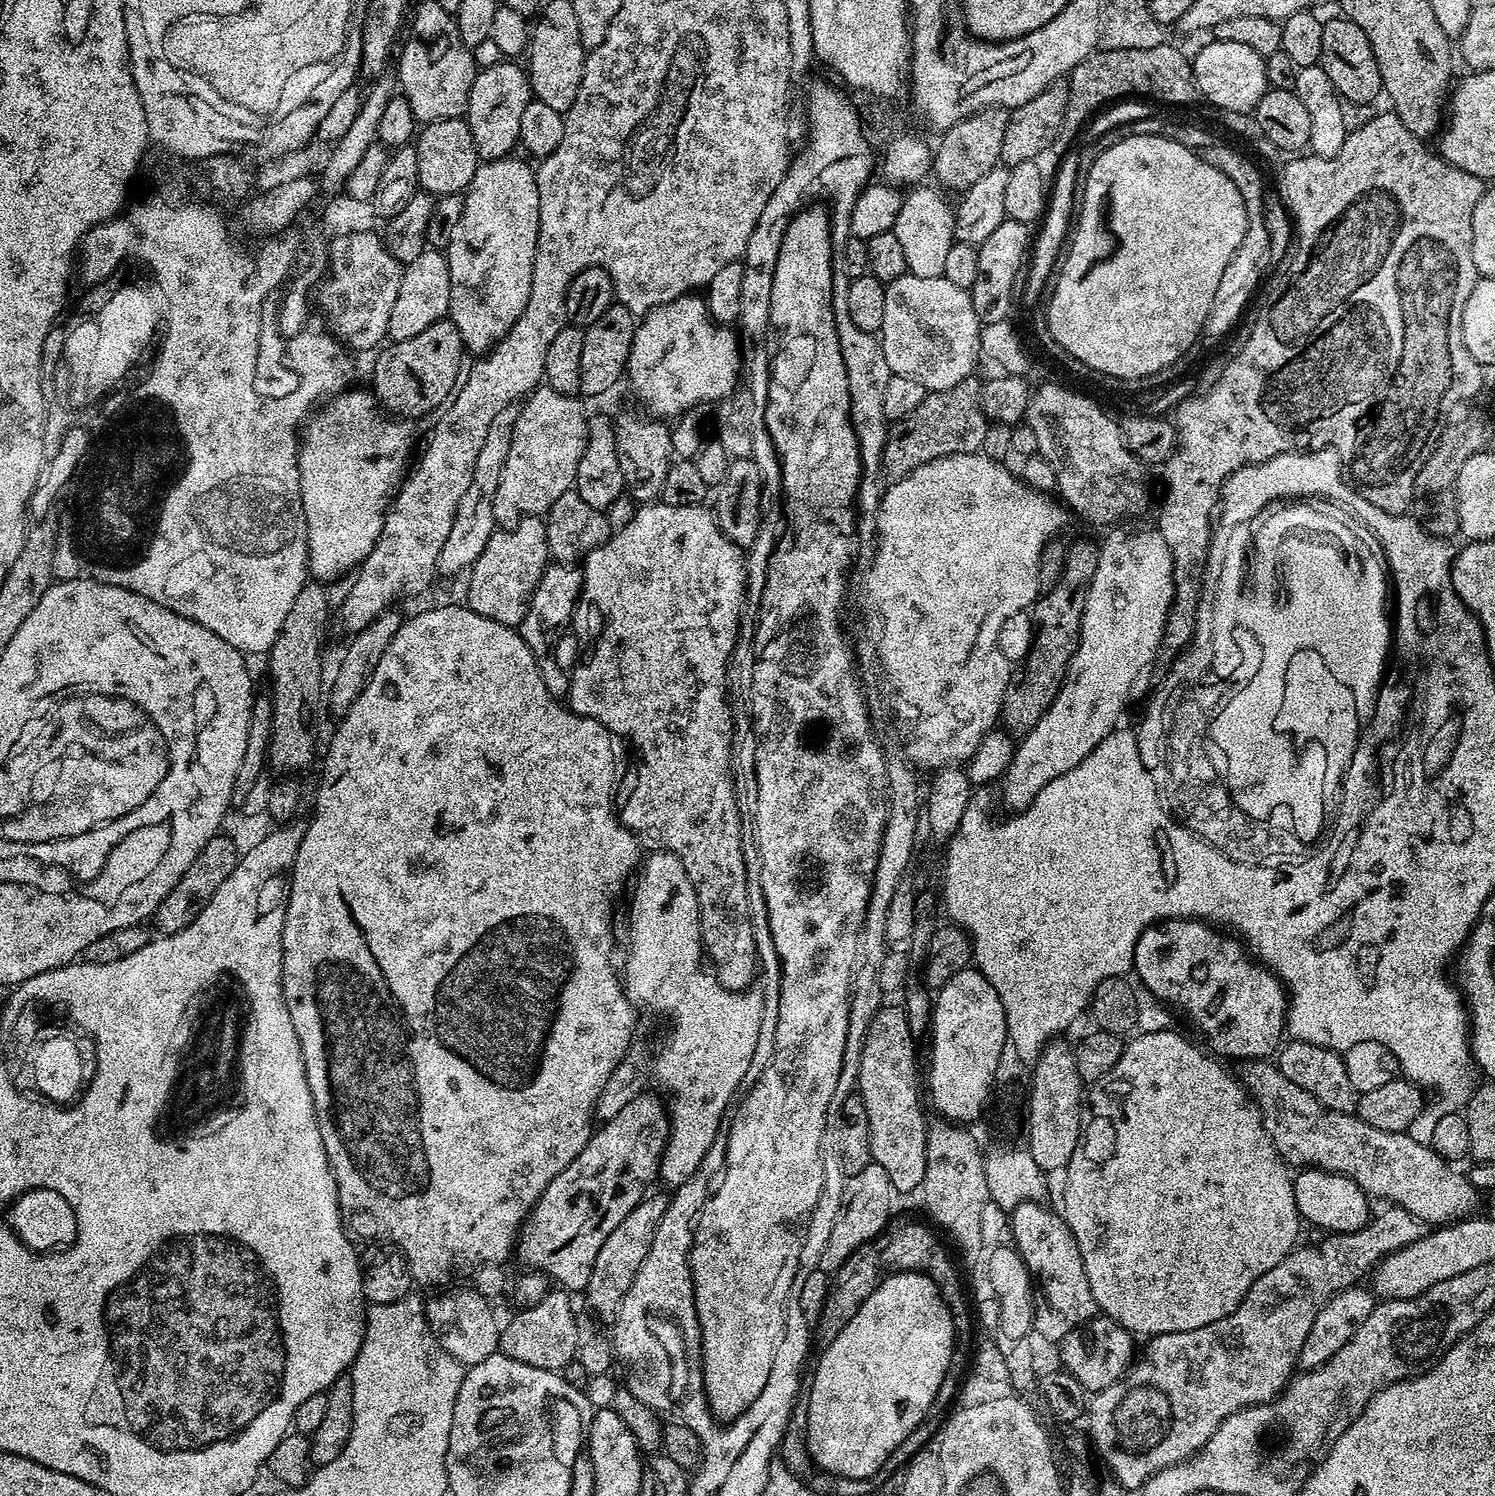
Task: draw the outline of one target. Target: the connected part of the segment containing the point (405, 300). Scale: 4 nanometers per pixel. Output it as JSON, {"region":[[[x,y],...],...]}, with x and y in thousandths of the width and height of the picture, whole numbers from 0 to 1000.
{"region":[[[284,165],[277,175],[270,177],[268,191],[266,193],[266,199],[264,200],[262,208],[259,227],[264,229],[277,226],[277,223],[282,223],[285,218],[290,218],[290,215],[300,211],[301,205],[301,178],[300,172],[296,168]]]}

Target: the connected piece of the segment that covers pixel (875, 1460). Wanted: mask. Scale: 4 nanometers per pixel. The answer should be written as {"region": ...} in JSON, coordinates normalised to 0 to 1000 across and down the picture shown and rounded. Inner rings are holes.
{"region":[[[617,850],[613,850],[597,850],[592,852],[587,858],[585,865],[577,870],[574,878],[563,886],[563,892],[555,897],[554,901],[548,904],[548,910],[546,912],[546,918],[543,920],[543,926],[540,928],[539,935],[540,937],[540,969],[543,976],[551,984],[555,984],[559,987],[571,989],[571,988],[582,988],[589,986],[592,983],[591,978],[604,967],[608,965],[609,961],[612,958],[613,954],[617,951],[619,943],[625,937],[625,932],[627,932],[627,926],[630,926],[630,921],[633,921],[633,916],[637,912],[637,904],[639,901],[639,887],[637,883],[637,879],[634,875],[633,870],[629,866],[629,861]]]}

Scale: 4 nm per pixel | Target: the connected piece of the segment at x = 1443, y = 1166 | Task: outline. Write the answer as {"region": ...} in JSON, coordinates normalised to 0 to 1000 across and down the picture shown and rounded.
{"region":[[[850,708],[845,709],[833,709],[831,709],[830,717],[828,717],[828,721],[833,727],[835,728],[835,732],[840,736],[840,739],[843,742],[843,747],[845,748],[845,755],[849,758],[849,761],[852,763],[852,766],[855,769],[855,771],[859,775],[859,777],[862,779],[866,779],[868,781],[883,781],[885,783],[893,783],[894,786],[902,786],[905,789],[910,795],[915,797],[916,800],[920,799],[923,803],[928,803],[934,807],[942,809],[946,814],[957,820],[965,820],[969,818],[973,818],[977,815],[983,814],[987,808],[989,805],[989,795],[983,790],[981,785],[979,783],[973,783],[972,779],[966,773],[963,773],[957,766],[948,763],[941,757],[930,757],[930,755],[922,755],[919,753],[916,753],[916,750],[911,750],[909,746],[903,743],[896,743],[895,742],[890,742],[887,739],[884,739],[884,737],[882,737],[882,734],[879,734],[876,731],[874,731],[874,729],[871,729],[871,726],[866,726],[866,723],[863,723],[863,721],[860,721],[860,718],[858,718],[858,715]]]}

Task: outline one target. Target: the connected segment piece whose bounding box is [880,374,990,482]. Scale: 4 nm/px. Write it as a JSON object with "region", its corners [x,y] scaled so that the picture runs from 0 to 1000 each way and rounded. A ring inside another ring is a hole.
{"region":[[[651,250],[634,261],[621,262],[615,271],[609,277],[606,277],[606,279],[599,281],[595,285],[589,309],[591,318],[595,322],[599,322],[608,318],[612,313],[625,306],[656,301],[657,293],[660,293],[662,281],[659,278],[656,268],[657,254],[654,252],[655,251]]]}

